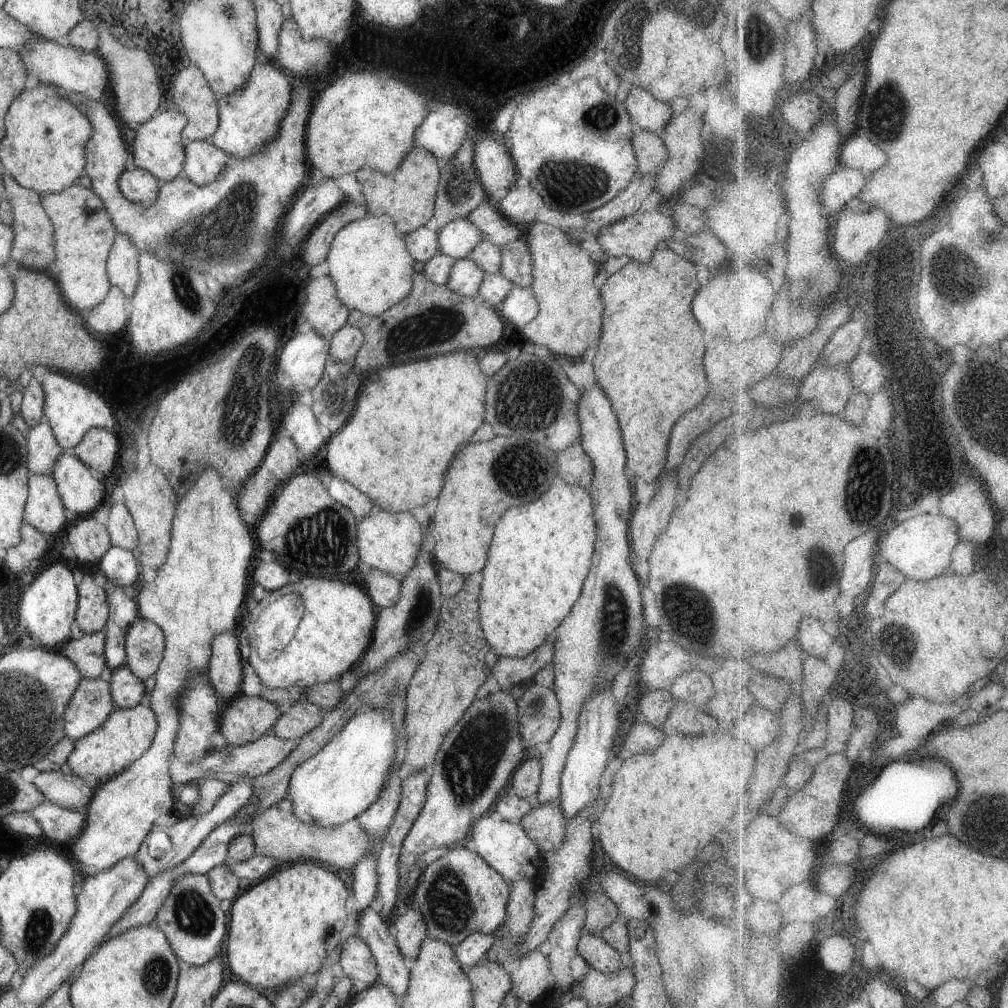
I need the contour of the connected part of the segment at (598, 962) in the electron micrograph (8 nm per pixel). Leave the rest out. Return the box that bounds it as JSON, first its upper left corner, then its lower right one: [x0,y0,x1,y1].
[577,929,624,973]

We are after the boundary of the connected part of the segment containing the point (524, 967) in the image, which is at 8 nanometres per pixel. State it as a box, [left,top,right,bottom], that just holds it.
[511,950,555,1005]

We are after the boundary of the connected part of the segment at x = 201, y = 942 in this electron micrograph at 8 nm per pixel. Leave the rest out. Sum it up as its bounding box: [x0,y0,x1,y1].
[154,873,228,966]

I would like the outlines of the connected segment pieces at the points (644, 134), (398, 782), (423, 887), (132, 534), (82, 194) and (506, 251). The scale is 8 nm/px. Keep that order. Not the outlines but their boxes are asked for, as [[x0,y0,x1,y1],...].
[[632,128,668,174],[355,763,404,842],[412,845,510,969],[105,503,138,551],[41,183,117,312],[500,242,534,289]]

